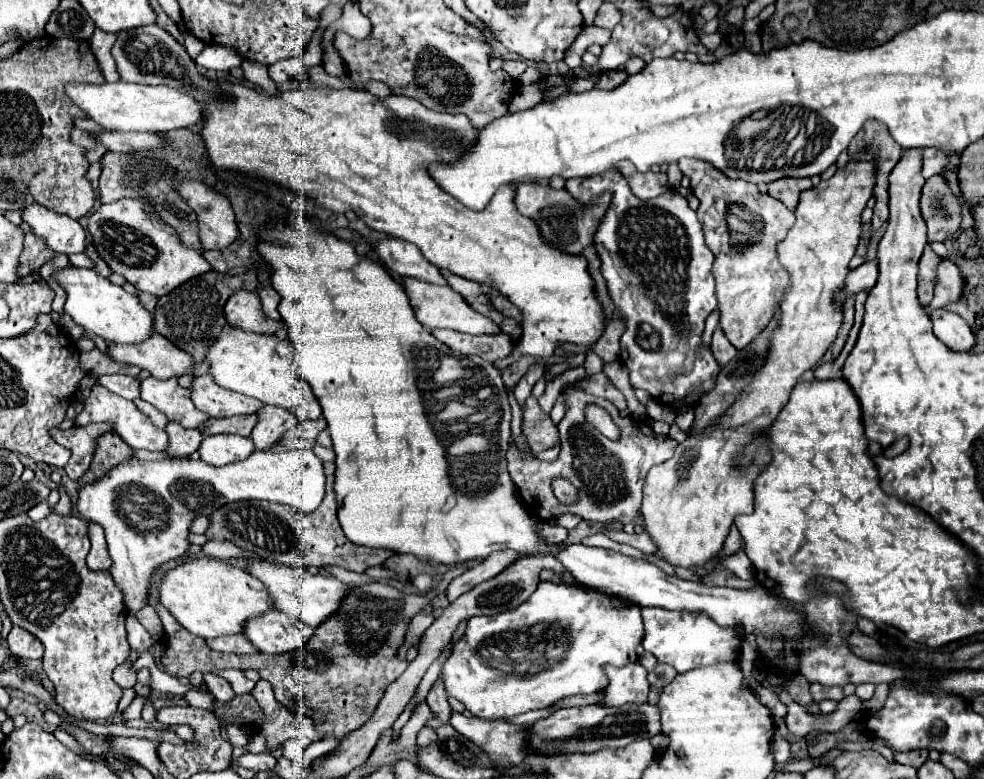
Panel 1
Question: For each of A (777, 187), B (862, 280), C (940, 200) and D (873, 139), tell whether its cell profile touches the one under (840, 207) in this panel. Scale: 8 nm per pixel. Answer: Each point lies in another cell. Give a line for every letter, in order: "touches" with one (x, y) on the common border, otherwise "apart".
A: touches (799, 195)
B: touches (844, 282)
C: apart
D: touches (874, 165)

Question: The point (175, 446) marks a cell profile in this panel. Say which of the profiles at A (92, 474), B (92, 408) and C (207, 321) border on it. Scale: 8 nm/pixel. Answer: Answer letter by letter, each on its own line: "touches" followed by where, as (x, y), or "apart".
A: apart
B: touches (167, 438)
C: apart

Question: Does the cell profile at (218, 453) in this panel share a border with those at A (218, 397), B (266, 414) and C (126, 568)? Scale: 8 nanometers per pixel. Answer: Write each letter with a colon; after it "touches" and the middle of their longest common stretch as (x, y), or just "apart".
A: apart
B: touches (253, 442)
C: touches (225, 464)

